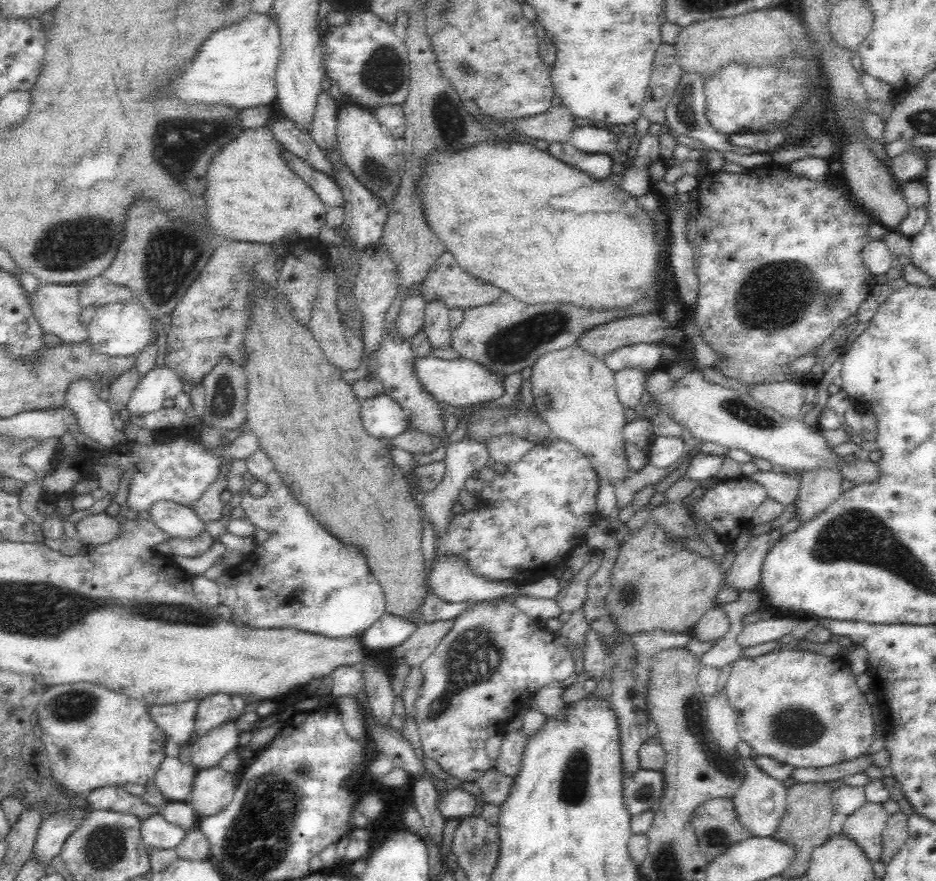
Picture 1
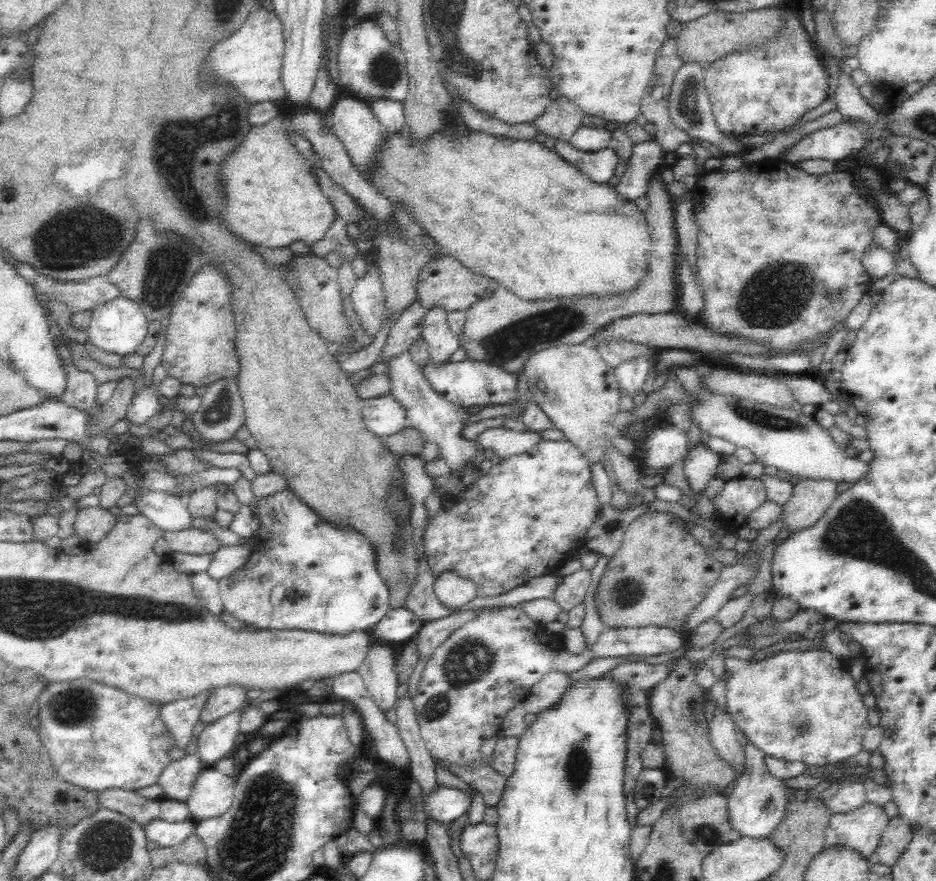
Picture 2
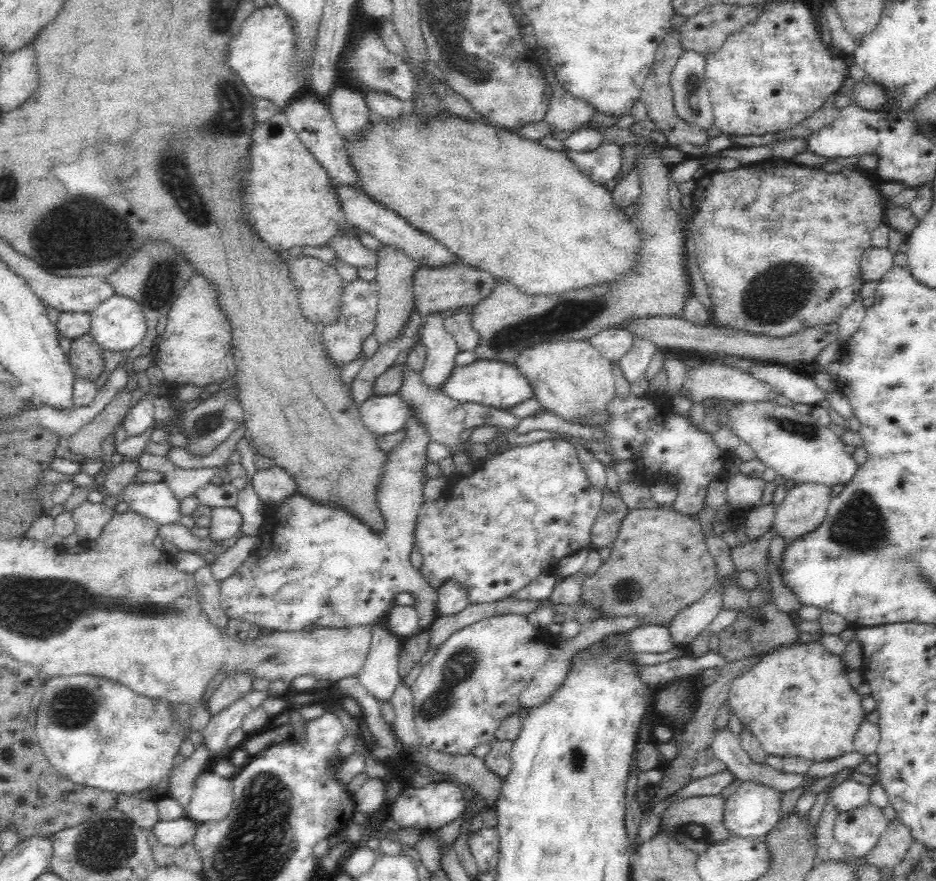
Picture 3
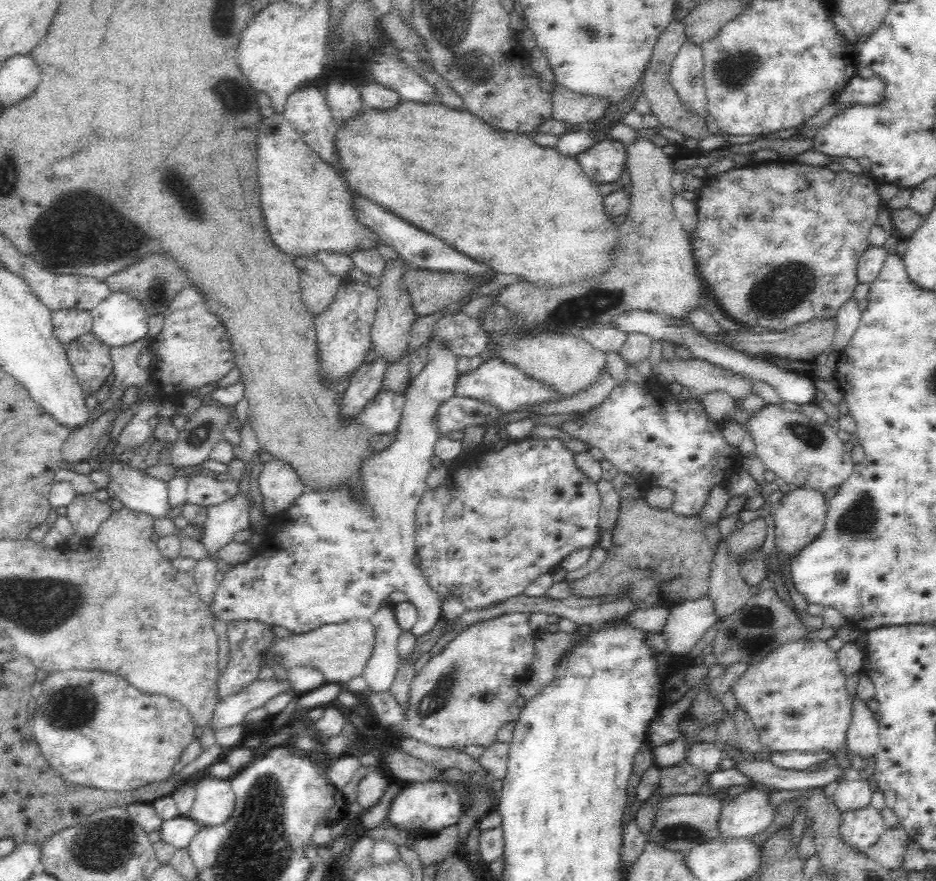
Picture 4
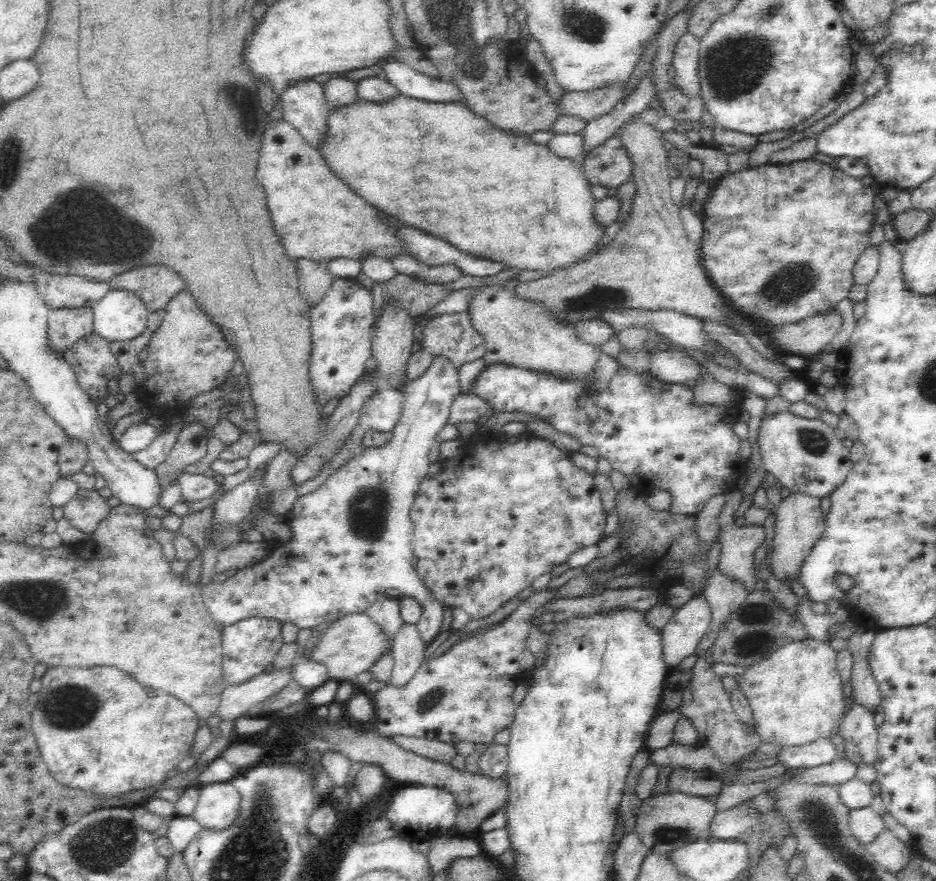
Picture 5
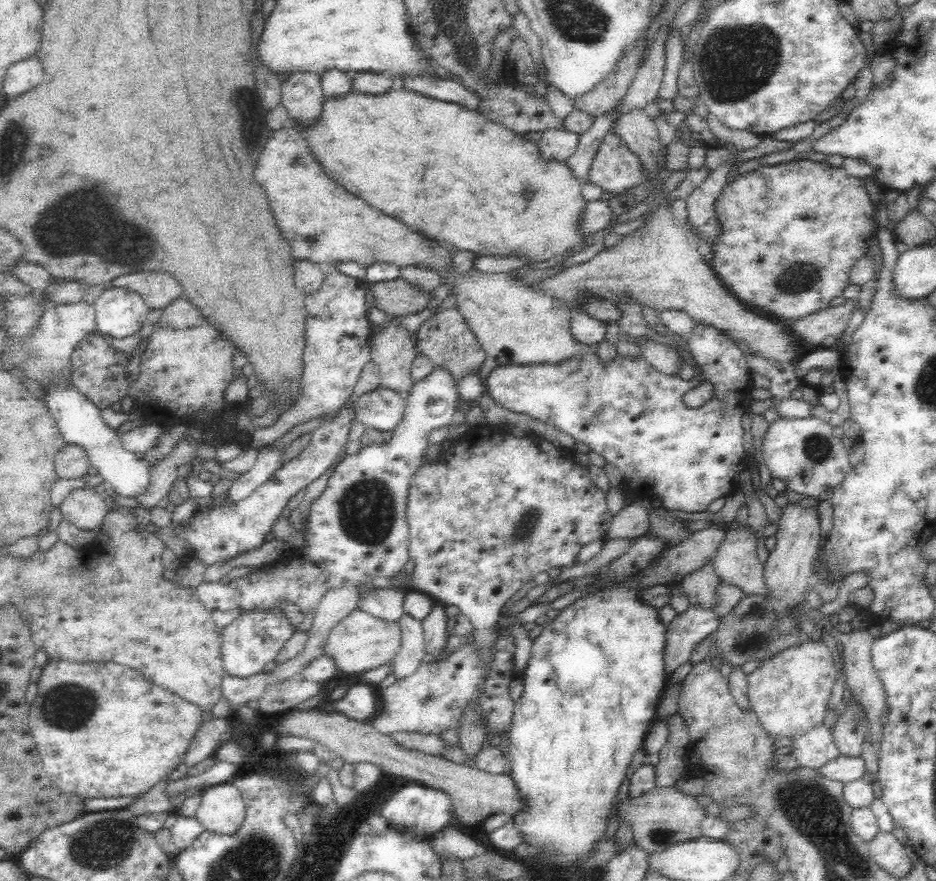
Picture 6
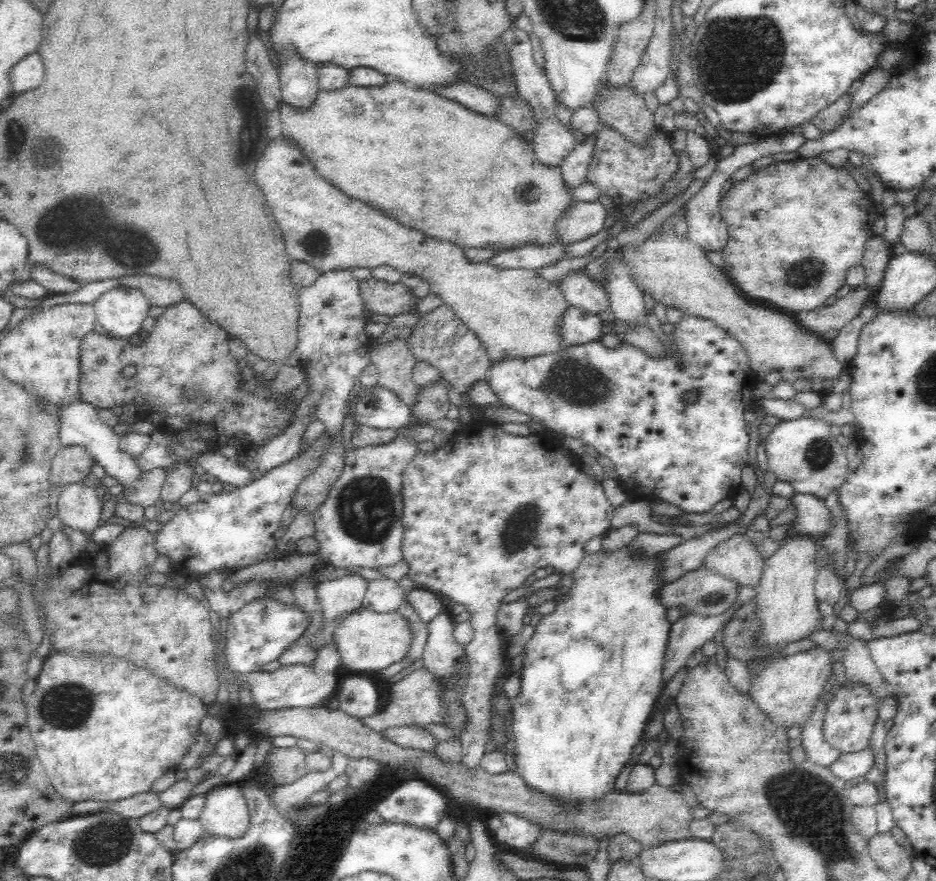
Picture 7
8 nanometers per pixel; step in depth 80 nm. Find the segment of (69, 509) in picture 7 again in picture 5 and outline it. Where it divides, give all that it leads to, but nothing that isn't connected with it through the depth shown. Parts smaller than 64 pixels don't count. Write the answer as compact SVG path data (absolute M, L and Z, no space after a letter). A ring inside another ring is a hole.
M78 490L76 496L64 504L63 511L70 525L87 537L97 531L98 524L111 512L111 506L97 490Z

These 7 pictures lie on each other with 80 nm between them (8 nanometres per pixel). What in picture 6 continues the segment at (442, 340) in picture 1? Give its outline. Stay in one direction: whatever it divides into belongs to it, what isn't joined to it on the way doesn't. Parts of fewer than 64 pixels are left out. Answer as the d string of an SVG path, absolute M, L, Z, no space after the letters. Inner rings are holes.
M436 364L426 378L413 382L412 388L404 395L403 416L391 431L390 440L381 445L362 447L358 453L342 459L334 469L328 478L326 489L312 502L308 517L304 520L303 524L306 525L302 533L305 546L300 549L288 548L277 559L262 564L246 576L232 579L227 584L221 584L219 581L201 582L197 586L197 595L217 628L221 630L242 614L254 610L283 612L280 606L284 602L296 605L303 616L308 612L316 614L329 588L352 587L361 598L361 603L366 600L367 592L374 589L374 580L378 577L400 581L402 585L397 588L406 591L417 590L411 573L405 569L406 563L411 559L408 551L410 524L406 519L410 482L426 461L424 450L431 444L429 434L438 428L451 425L458 397L457 381L450 372ZM439 602L433 605L427 618L421 620L425 652L435 656L436 661L446 658L446 652L442 648L446 646L446 640L450 635L449 621L445 618L444 606Z

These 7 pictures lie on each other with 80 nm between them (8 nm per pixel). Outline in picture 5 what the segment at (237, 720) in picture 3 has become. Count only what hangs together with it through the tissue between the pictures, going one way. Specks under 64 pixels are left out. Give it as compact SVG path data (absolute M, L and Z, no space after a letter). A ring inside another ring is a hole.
M290 667L282 670L274 668L270 673L260 673L242 684L226 687L216 715L220 722L235 722L238 718L247 716L252 706L282 692L291 682Z

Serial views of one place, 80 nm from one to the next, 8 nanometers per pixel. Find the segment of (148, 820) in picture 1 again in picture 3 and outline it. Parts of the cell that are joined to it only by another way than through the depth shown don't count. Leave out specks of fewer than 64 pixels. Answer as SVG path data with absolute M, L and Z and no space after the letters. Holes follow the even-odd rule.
M187 816L178 820L156 822L148 834L153 834L158 842L163 845L170 845L175 848L186 844L186 841L193 840L197 823Z

